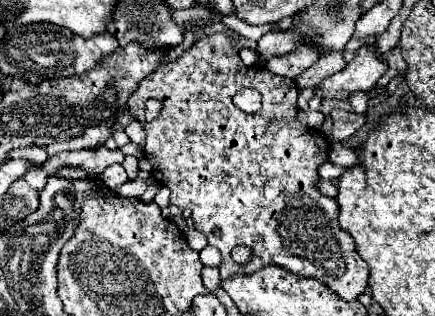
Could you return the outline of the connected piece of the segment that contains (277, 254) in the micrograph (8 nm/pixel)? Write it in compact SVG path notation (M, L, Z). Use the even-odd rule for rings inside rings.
M213 34L213 36L207 36L207 38L203 38L203 40L197 40L197 42L195 42L189 50L185 50L175 62L161 66L159 70L155 70L153 74L149 74L147 78L141 80L141 84L137 86L137 90L133 92L133 96L127 100L131 112L137 116L137 120L139 120L139 122L145 120L145 102L147 102L149 98L157 98L157 100L163 104L159 116L157 116L153 122L145 122L147 142L145 142L145 146L143 146L143 152L145 152L145 158L153 164L151 174L153 174L153 178L155 178L157 182L159 182L159 174L161 174L161 184L171 190L169 202L171 202L173 206L177 206L179 210L189 210L189 208L191 208L191 218L193 218L193 222L195 222L195 228L207 236L207 240L209 240L211 246L219 248L219 252L221 252L221 264L219 264L221 280L227 280L229 276L235 276L235 274L249 274L249 272L255 272L255 270L259 270L259 268L263 268L263 266L275 264L275 266L281 266L281 268L285 268L285 270L289 270L289 272L293 272L293 274L299 274L299 276L313 276L313 278L325 282L329 288L333 288L333 292L337 292L341 298L345 298L345 300L355 300L355 298L359 298L359 296L367 290L369 266L367 266L367 262L357 254L355 242L353 242L351 234L347 234L347 232L341 230L341 226L339 226L339 220L337 220L337 216L339 216L339 204L337 204L337 200L335 200L335 198L327 198L327 196L323 196L323 194L317 190L317 182L319 182L317 170L319 170L321 164L329 162L329 148L331 148L331 144L329 144L327 136L323 136L321 130L313 130L313 128L309 128L309 126L305 126L305 124L301 124L301 122L297 120L299 108L297 108L297 84L295 84L295 80L291 80L291 78L281 78L281 76L277 76L277 74L273 74L273 72L269 72L269 70L265 70L265 68L261 68L261 66L245 66L245 64L241 62L241 58L239 58L239 50L241 50L241 46L235 44L227 34ZM241 88L255 88L255 90L259 90L259 92L263 94L263 108L261 108L259 112L247 114L247 112L241 112L239 108L235 108L235 104L231 102L231 98L233 98L233 94L235 94L237 90L241 90ZM235 246L247 246L247 248L251 248L251 260L245 262L245 264L235 264L233 258L231 258L231 250L233 250Z

